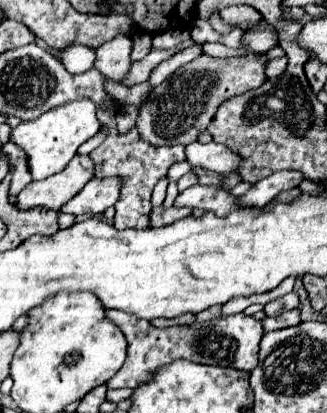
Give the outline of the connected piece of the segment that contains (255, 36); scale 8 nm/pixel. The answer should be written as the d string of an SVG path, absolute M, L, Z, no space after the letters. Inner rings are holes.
M253 30L243 34L243 46L251 48L257 54L265 54L269 48L277 46L277 34L267 30Z

